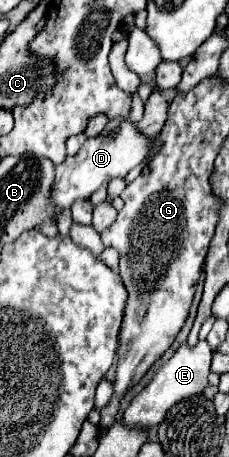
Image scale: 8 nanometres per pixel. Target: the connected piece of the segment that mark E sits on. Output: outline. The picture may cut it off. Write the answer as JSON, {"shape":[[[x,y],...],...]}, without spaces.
{"shape":[[[199,340],[195,346],[189,346],[183,342],[175,354],[155,372],[153,380],[139,392],[129,408],[123,414],[123,422],[137,426],[137,428],[151,428],[159,426],[161,420],[165,420],[165,412],[179,400],[187,400],[189,396],[199,396],[207,388],[207,376],[209,376],[209,366],[211,366],[211,348],[205,340]]]}

